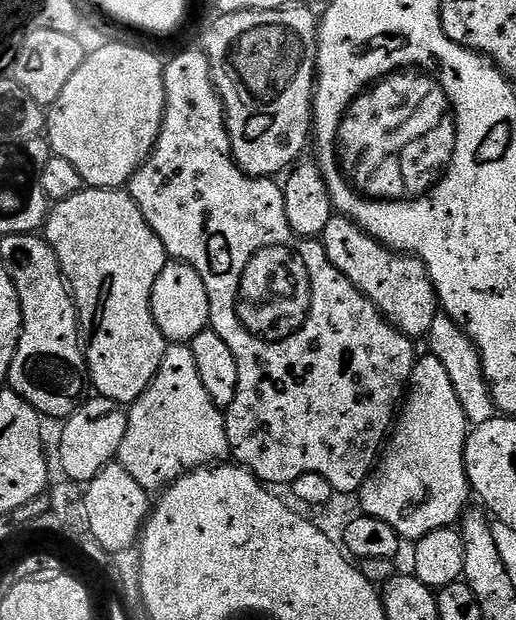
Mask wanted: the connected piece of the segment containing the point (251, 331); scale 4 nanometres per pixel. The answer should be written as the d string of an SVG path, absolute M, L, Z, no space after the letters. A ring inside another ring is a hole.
M201 47L195 49L186 49L183 53L175 55L171 61L165 62L162 78L164 79L164 91L166 92L166 110L162 116L162 130L154 144L154 150L150 153L149 159L134 172L134 176L130 178L128 192L130 198L136 203L136 207L140 207L140 211L144 215L144 219L148 219L148 227L152 227L152 231L156 231L156 235L160 239L160 243L164 243L166 248L167 258L183 261L188 263L196 271L196 275L200 275L200 279L204 279L204 288L208 291L208 303L210 304L210 323L209 328L216 331L216 335L220 335L220 339L224 339L224 343L228 343L228 348L232 351L232 356L236 359L236 367L238 368L238 390L236 391L236 399L232 399L230 408L225 410L226 414L226 430L228 431L228 443L230 444L229 456L233 458L237 464L245 467L252 475L256 475L259 481L270 487L289 486L291 481L300 479L300 475L324 475L324 479L328 479L328 483L332 483L335 494L350 493L357 494L362 485L370 476L379 456L380 450L383 448L384 442L387 440L388 434L391 432L392 426L396 420L396 414L399 412L400 406L404 401L404 394L410 384L410 376L414 370L416 360L416 352L414 353L415 342L407 337L405 333L400 332L396 326L390 324L383 317L377 305L367 299L361 291L344 275L340 275L340 271L336 271L336 267L332 267L332 263L328 259L328 255L324 251L321 240L311 239L308 237L298 237L292 231L292 227L288 223L288 215L284 211L284 195L282 194L282 185L277 180L268 177L249 177L243 169L238 166L238 162L234 159L234 154L230 151L230 136L226 130L226 113L222 109L222 100L218 97L218 92L214 86L214 80L210 77L210 64L208 63L208 55L206 50Z

